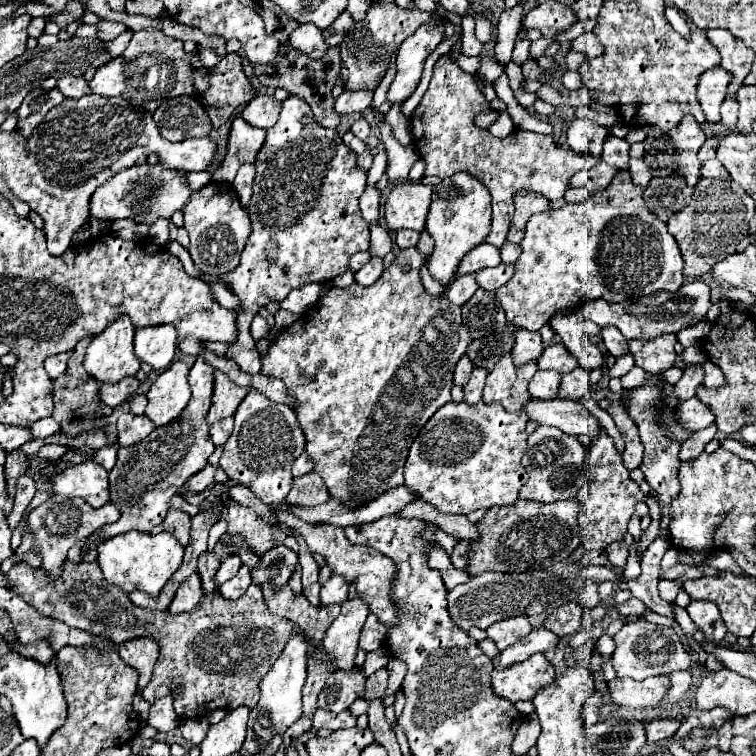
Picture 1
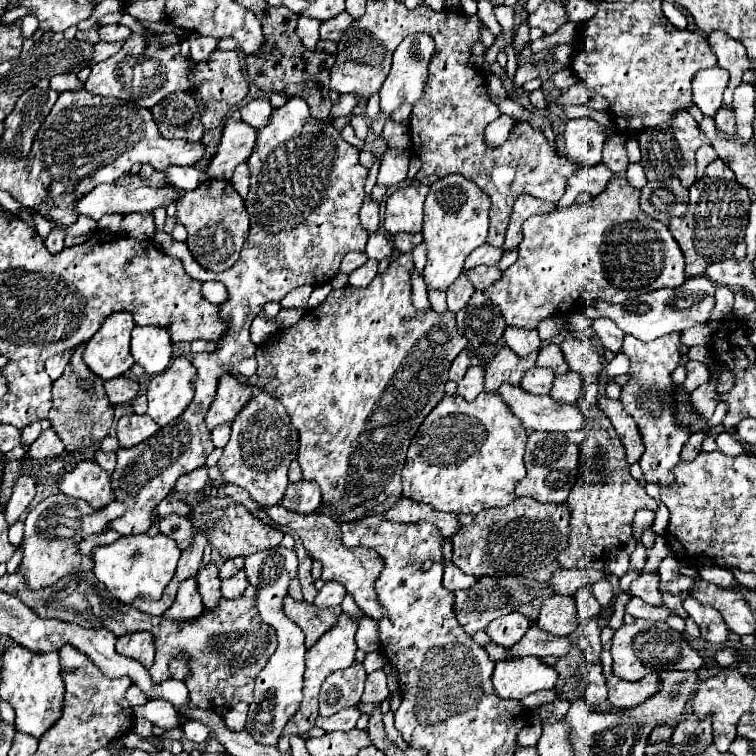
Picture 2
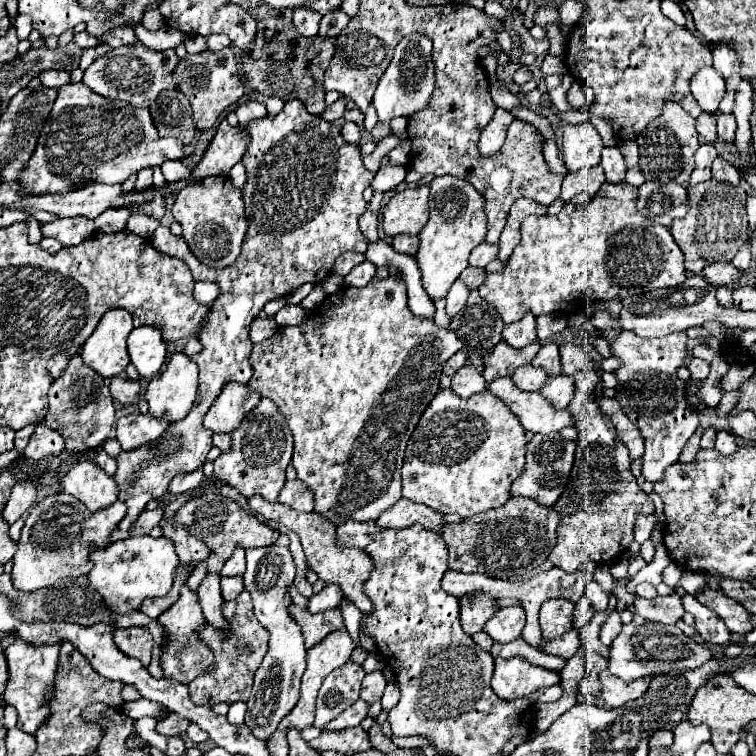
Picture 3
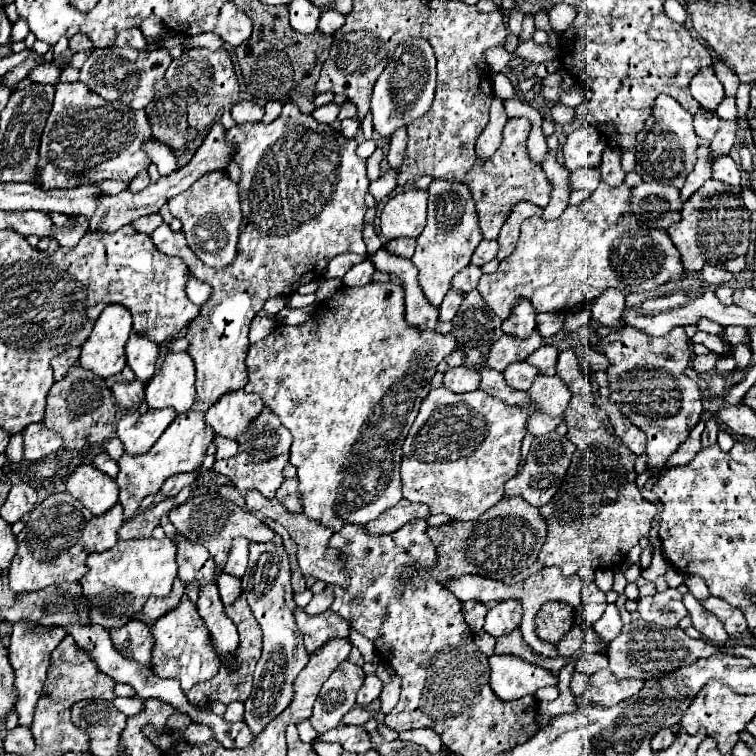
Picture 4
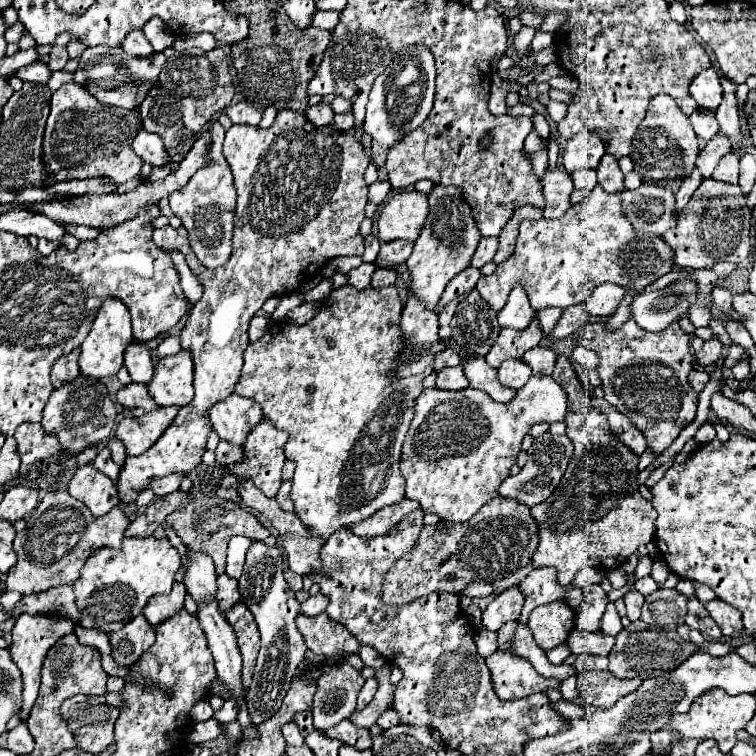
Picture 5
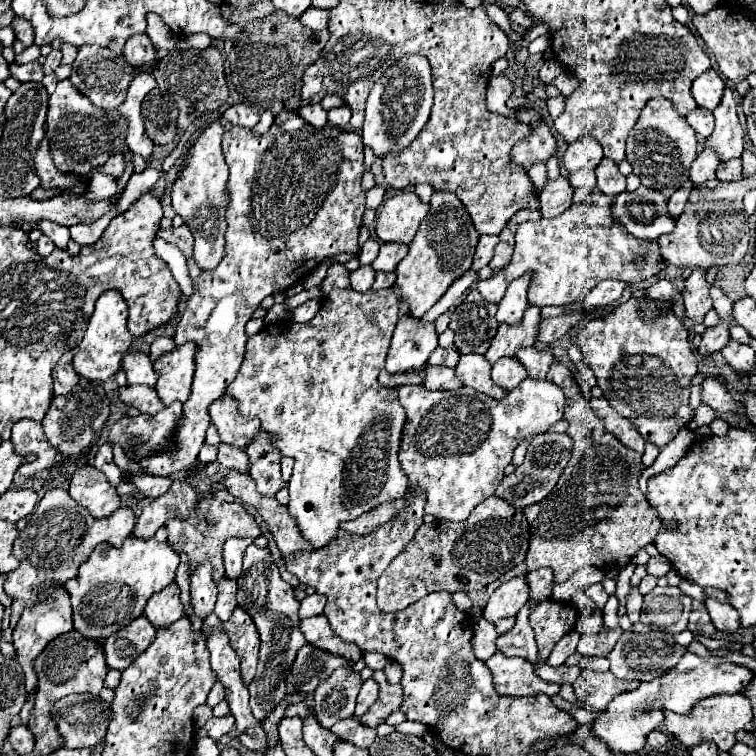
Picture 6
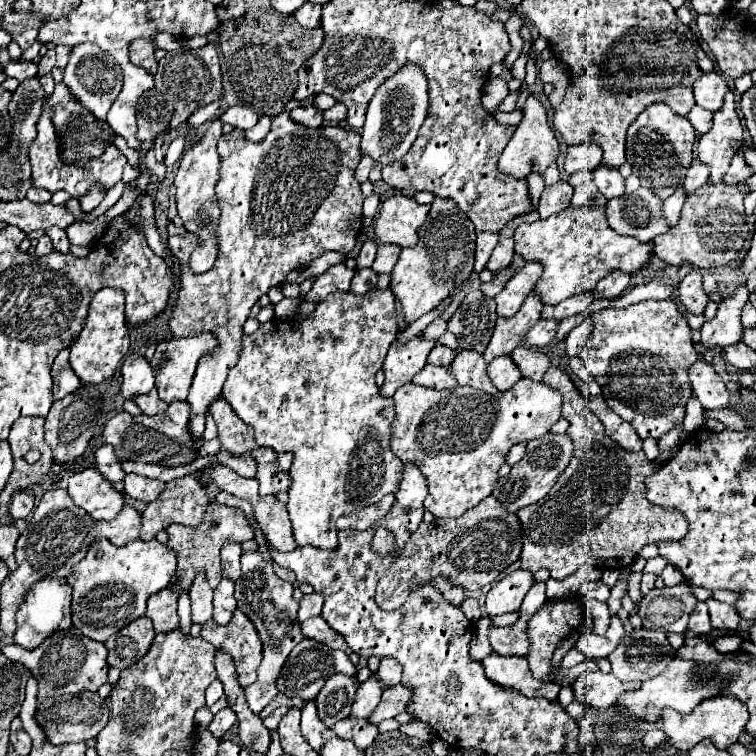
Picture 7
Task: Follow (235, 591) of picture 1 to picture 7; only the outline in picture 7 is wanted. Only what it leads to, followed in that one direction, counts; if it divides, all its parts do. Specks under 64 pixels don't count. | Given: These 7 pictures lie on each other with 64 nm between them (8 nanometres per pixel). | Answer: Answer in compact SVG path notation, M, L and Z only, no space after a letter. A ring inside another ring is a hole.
M222 580L218 588L214 590L214 620L218 624L228 624L236 610L236 598L234 598L234 580Z

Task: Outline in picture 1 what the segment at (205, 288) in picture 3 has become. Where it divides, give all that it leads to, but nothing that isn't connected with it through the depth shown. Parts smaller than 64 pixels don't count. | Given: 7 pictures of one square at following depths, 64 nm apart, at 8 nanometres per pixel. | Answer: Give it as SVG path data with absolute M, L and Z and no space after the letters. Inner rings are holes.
M210 284L210 288L212 288L216 300L218 300L224 308L236 310L236 308L240 306L240 300L238 300L238 298L236 298L236 296L226 288L226 286L222 286L222 284Z

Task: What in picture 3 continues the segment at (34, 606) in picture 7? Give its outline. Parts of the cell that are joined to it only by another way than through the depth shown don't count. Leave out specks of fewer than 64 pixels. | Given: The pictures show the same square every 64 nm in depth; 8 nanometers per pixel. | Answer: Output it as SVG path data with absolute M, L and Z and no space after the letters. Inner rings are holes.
M14 640L12 646L6 648L4 656L8 662L8 682L4 690L4 700L6 704L18 710L18 728L28 734L36 734L36 730L52 714L48 700L52 698L52 692L54 692L54 676L58 668L58 646L32 648L22 640Z

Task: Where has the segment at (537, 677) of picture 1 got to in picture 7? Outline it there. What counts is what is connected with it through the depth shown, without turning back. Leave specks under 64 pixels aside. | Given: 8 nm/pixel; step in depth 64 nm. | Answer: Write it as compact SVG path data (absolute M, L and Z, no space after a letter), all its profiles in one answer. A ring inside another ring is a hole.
M490 654L488 658L482 660L486 676L494 682L500 684L502 688L512 688L518 690L520 694L528 696L528 698L546 698L550 702L554 702L558 698L560 692L560 684L554 682L542 682L538 678L532 676L530 668L528 668L528 660L526 658L518 658L518 656L500 656L500 654Z

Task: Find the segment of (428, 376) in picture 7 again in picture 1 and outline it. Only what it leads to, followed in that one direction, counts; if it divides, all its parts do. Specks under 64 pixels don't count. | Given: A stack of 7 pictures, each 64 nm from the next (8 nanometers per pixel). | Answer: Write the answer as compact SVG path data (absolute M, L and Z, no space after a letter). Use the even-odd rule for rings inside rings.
M474 368L470 382L464 386L464 396L468 404L476 404L482 400L482 390L486 384L486 370L484 368Z

